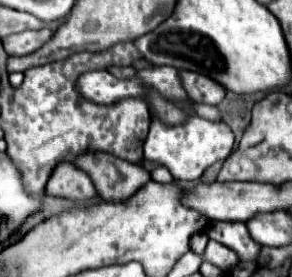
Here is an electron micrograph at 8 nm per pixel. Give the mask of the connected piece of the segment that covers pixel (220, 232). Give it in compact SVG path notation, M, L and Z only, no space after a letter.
M212 221L210 227L206 227L206 235L210 239L234 249L242 261L256 261L262 251L262 245L250 237L246 223Z

